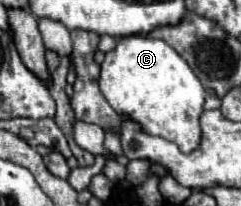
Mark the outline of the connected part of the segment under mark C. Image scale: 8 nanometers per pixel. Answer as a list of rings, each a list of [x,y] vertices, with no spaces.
[[[122,36],[114,50],[106,52],[100,72],[100,90],[118,114],[128,114],[142,124],[150,136],[174,142],[182,152],[192,152],[200,142],[198,116],[202,114],[206,90],[188,66],[164,40]]]

